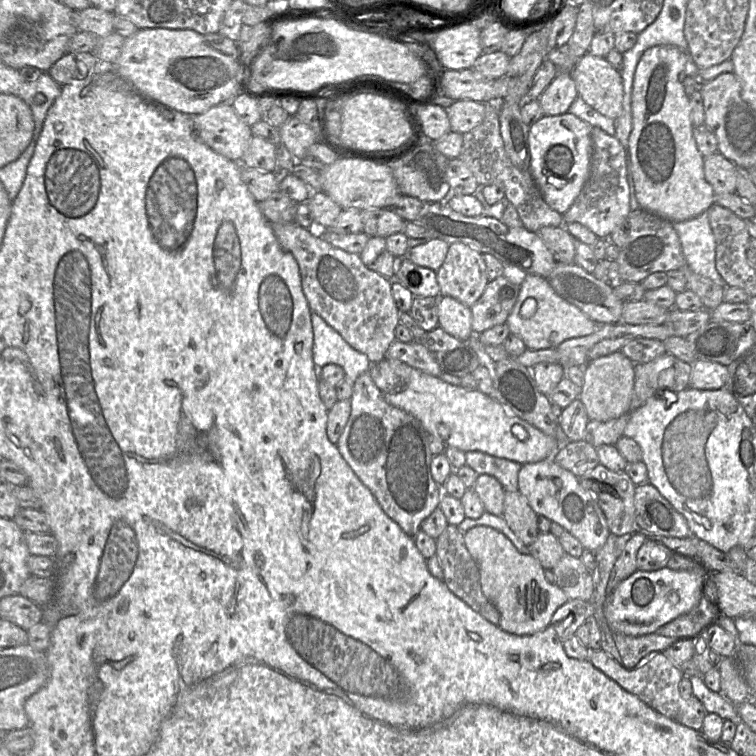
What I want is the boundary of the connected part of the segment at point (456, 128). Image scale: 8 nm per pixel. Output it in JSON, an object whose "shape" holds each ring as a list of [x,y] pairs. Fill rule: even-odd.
{"shape":[[[470,99],[456,100],[446,112],[452,132],[467,133],[479,126],[485,117],[486,105]]]}

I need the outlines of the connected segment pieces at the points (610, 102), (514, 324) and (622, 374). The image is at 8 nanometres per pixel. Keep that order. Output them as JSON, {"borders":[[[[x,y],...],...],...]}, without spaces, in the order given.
{"borders":[[[[583,55],[571,71],[578,95],[602,115],[615,120],[622,110],[623,81],[605,57]]],[[[527,274],[525,280],[520,285],[517,302],[508,316],[506,324],[509,327],[510,333],[519,337],[524,342],[526,348],[530,350],[556,348],[568,339],[590,335],[597,330],[598,325],[603,325],[595,323],[578,307],[560,297],[545,277],[534,274]]],[[[620,351],[590,361],[583,368],[584,382],[579,392],[589,420],[607,422],[626,414],[634,391],[634,363]]]]}

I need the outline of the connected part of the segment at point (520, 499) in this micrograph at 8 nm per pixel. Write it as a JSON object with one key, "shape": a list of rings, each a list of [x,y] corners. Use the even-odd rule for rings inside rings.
{"shape":[[[518,490],[505,492],[502,516],[514,534],[526,546],[531,545],[540,534],[538,515]]]}

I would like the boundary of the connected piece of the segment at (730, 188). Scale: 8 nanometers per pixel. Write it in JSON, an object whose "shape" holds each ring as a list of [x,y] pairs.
{"shape":[[[721,153],[704,157],[704,174],[716,195],[736,193],[737,166]]]}

